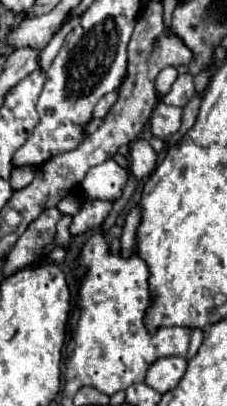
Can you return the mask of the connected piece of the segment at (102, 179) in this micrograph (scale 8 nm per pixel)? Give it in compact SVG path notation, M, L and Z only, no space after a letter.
M108 159L86 173L84 181L80 183L80 189L88 199L114 201L120 197L127 181L128 170L120 167L113 159Z

